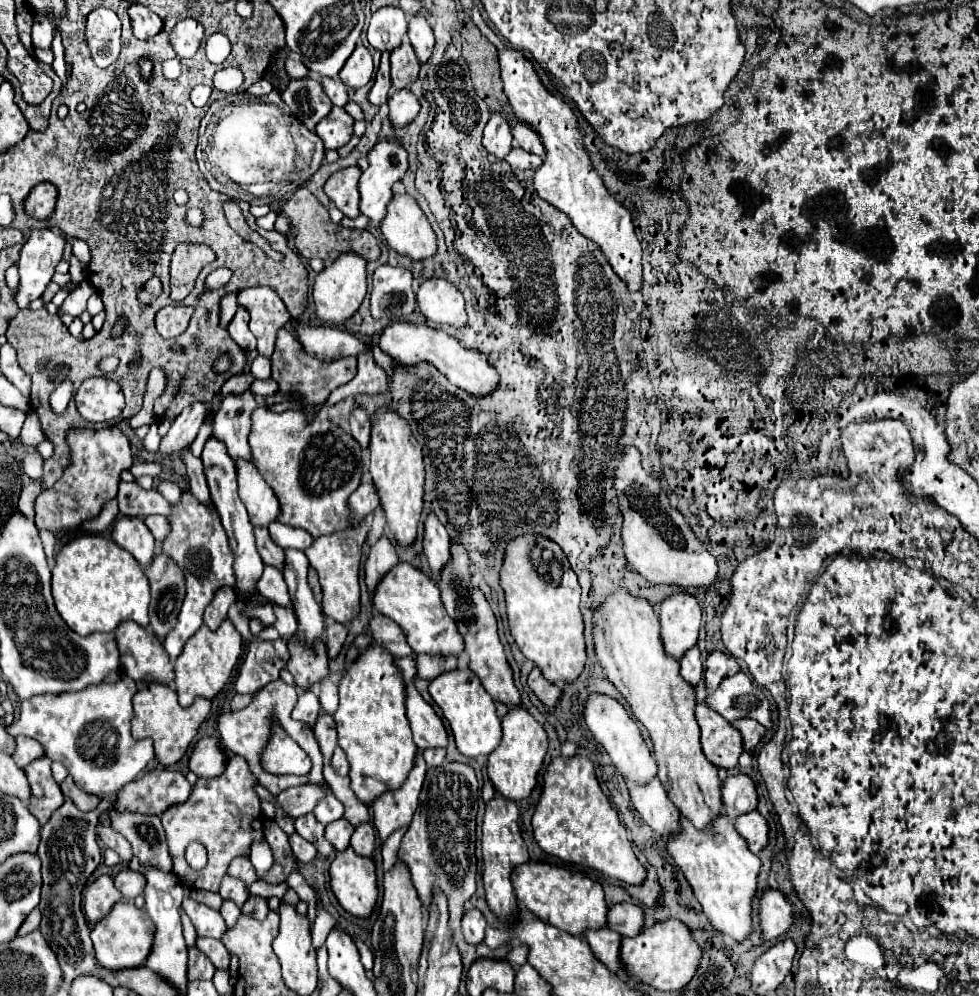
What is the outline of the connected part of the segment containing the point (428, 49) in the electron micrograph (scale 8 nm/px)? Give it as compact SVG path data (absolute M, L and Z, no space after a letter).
M413 16L409 20L407 36L409 36L409 42L411 42L419 62L421 64L427 62L431 58L433 46L435 46L435 36L433 36L433 30L431 30L427 18L425 16Z

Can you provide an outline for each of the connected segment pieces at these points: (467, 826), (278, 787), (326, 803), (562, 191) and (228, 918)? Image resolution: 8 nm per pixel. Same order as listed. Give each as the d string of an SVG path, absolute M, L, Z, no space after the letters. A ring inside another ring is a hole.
M445 762L437 768L429 768L421 794L419 808L413 822L403 836L399 858L409 866L411 880L419 892L423 908L431 904L433 886L439 886L449 898L449 926L459 930L463 904L475 894L475 818L479 808L479 784L475 770L467 764Z
M275 680L275 682L267 684L265 688L261 688L261 690L255 694L253 702L251 702L247 708L237 710L237 712L225 712L225 714L219 716L221 744L223 744L227 750L231 750L231 752L243 756L243 758L247 760L247 764L249 764L249 770L251 770L253 776L257 778L257 782L259 782L261 786L265 786L273 796L277 796L279 792L283 792L283 790L287 790L287 788L291 788L291 786L301 786L301 784L309 784L309 782L313 782L313 784L321 784L321 782L323 782L323 774L321 774L321 770L323 770L323 754L321 754L321 750L319 750L319 744L317 744L317 738L315 738L313 730L309 730L305 724L295 722L295 720L291 718L291 710L293 710L293 706L295 706L295 702L297 702L295 686L289 686L289 684L281 682L281 680ZM271 716L277 716L277 718L279 718L279 724L285 728L285 732L287 732L287 734L307 752L307 756L311 758L313 768L311 768L309 774L305 774L305 776L273 776L273 774L269 774L269 772L265 772L265 770L261 768L259 754L261 754L261 750L263 750L263 746L267 744L267 738L269 738Z
M329 794L327 798L323 798L317 804L313 814L321 824L329 824L329 822L335 822L335 820L343 818L343 804L333 794Z
M477 24L477 28L497 48L499 64L501 64L501 80L503 80L505 94L509 98L509 104L511 104L517 120L521 120L527 126L531 126L533 130L537 130L541 144L545 146L545 162L533 176L535 192L545 202L549 202L557 210L565 212L571 218L571 222L579 234L597 242L597 246L605 254L609 266L613 266L617 276L623 278L629 292L641 290L641 286L643 286L641 242L635 236L631 214L625 206L621 206L615 198L611 198L611 194L603 186L603 180L593 170L589 154L585 152L585 148L581 144L583 136L577 128L573 110L541 84L533 64L521 52L513 50L505 42L501 42L501 38L487 24Z
M223 900L223 906L221 906L221 916L225 918L225 922L227 922L227 926L231 928L235 922L237 922L237 918L241 916L241 910L239 910L239 906L235 904L235 902L229 902L229 900Z

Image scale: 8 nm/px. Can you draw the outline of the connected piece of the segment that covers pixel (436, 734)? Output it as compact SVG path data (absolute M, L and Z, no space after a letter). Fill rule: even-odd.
M413 684L407 686L407 718L419 750L447 748L447 732L435 710L419 696Z

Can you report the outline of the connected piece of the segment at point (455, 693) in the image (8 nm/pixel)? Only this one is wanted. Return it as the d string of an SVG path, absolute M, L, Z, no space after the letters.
M467 668L467 670L453 670L439 674L429 682L429 694L435 700L435 704L443 710L443 716L449 720L449 726L453 730L457 748L461 754L469 758L487 756L491 754L501 740L501 720L495 714L495 702L481 686L479 678Z

